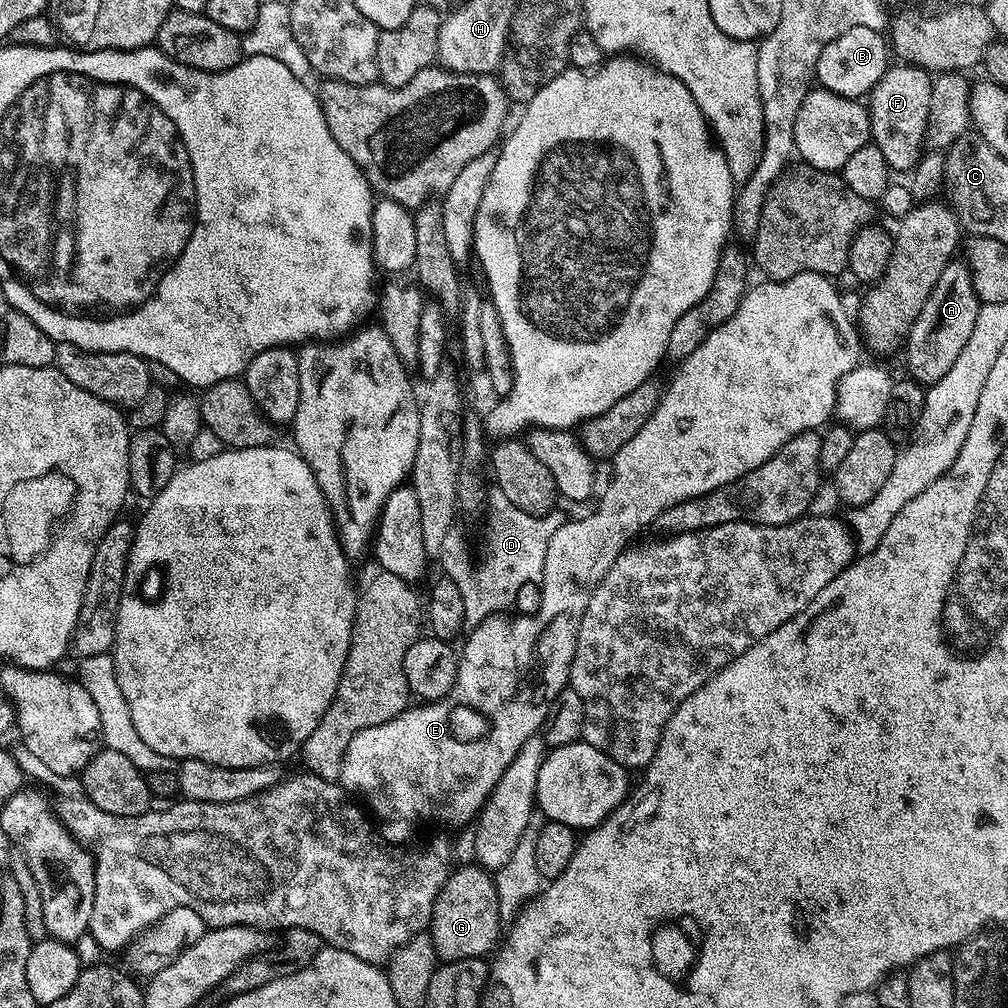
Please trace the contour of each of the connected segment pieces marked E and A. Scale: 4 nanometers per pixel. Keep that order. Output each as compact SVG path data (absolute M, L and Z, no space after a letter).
M803 272L789 280L768 280L757 286L749 287L744 293L742 302L738 310L734 310L734 318L722 322L708 337L694 354L690 354L686 359L679 361L676 373L672 376L672 381L666 384L660 397L658 410L650 414L650 422L618 450L616 456L611 457L612 477L608 480L608 489L604 493L599 493L595 501L596 509L592 516L584 516L581 520L568 520L565 524L560 524L551 529L552 534L549 546L546 549L546 562L544 576L539 582L540 593L542 594L542 606L532 616L522 616L519 614L499 614L486 618L476 628L467 633L468 641L464 644L464 649L459 649L457 666L457 680L453 688L441 700L421 703L421 708L409 706L404 711L399 712L390 722L382 722L382 726L370 726L354 738L350 738L350 746L346 746L346 758L342 758L342 770L340 771L339 785L345 792L353 797L359 798L373 813L377 812L384 820L392 820L397 816L400 820L416 820L421 816L424 820L441 820L444 824L468 824L471 825L479 816L481 808L488 801L488 795L494 790L498 778L514 762L514 754L522 750L522 746L532 736L537 735L544 727L544 719L548 717L548 712L552 704L558 698L558 694L563 688L569 687L570 666L574 658L574 646L578 638L578 626L582 622L582 614L586 614L586 606L594 594L594 590L606 578L610 566L618 562L618 558L624 553L625 548L629 547L637 539L636 535L643 530L647 524L655 525L659 521L660 515L666 510L670 510L678 502L686 502L690 498L698 498L702 494L710 494L710 490L718 490L718 486L726 486L742 474L750 474L750 470L758 470L762 462L774 458L790 438L794 438L803 432L820 430L833 419L836 411L836 391L840 385L840 379L850 370L861 363L860 344L862 348L862 336L858 331L857 325L850 317L844 313L844 304L840 301L840 296L836 293L836 288L829 277L818 272Z
M960 258L949 260L942 274L938 274L938 282L934 282L934 290L930 290L930 298L926 298L926 306L922 306L918 318L912 323L912 329L908 331L907 375L925 386L941 380L950 366L954 366L958 354L962 354L966 342L970 342L970 333L974 331L974 322L978 322L980 306L967 263Z

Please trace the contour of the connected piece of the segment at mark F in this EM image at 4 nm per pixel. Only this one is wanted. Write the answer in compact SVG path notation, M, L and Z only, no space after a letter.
M896 62L886 70L886 74L882 74L867 97L866 107L872 127L871 143L882 150L893 173L910 173L921 158L925 147L924 135L929 117L932 82L933 77L923 68L907 62Z

